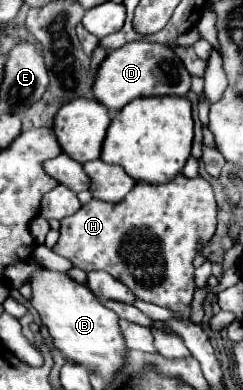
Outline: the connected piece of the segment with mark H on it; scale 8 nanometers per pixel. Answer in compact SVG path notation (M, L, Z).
M180 173L166 185L136 183L134 189L118 203L104 203L92 199L88 205L82 205L74 215L62 219L60 239L54 245L54 251L86 273L96 269L110 273L142 301L168 307L188 317L194 293L194 257L204 245L208 245L216 231L216 211L218 207L212 185L202 177L188 179Z

